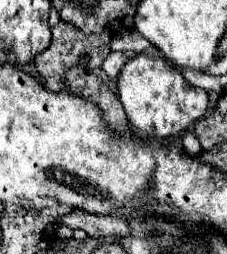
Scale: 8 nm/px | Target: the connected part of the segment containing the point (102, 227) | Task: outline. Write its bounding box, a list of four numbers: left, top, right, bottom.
[59,212,131,238]

